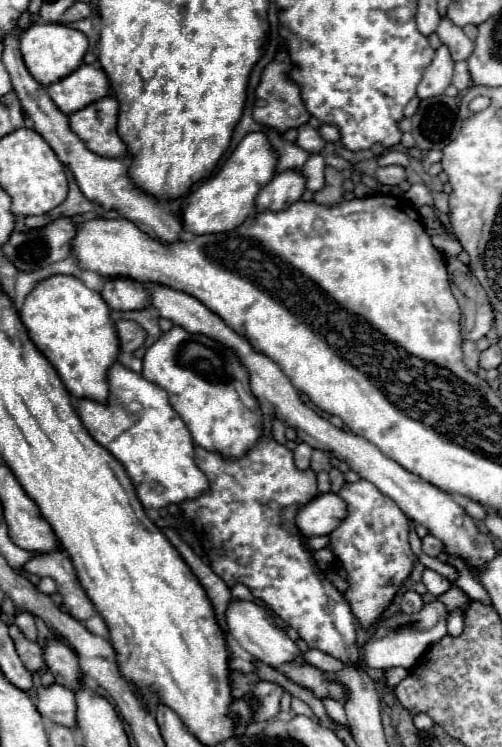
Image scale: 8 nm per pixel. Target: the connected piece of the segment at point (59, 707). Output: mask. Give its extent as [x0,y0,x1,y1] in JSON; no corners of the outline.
[37,682,75,728]

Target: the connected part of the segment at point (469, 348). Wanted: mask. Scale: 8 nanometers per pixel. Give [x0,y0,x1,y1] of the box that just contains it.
[463,342,479,374]

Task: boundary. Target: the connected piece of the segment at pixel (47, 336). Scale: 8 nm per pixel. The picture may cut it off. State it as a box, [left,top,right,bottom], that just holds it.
[21,274,119,404]

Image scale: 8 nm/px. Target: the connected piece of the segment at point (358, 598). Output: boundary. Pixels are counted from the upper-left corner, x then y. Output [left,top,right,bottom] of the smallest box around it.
[329,480,415,628]

